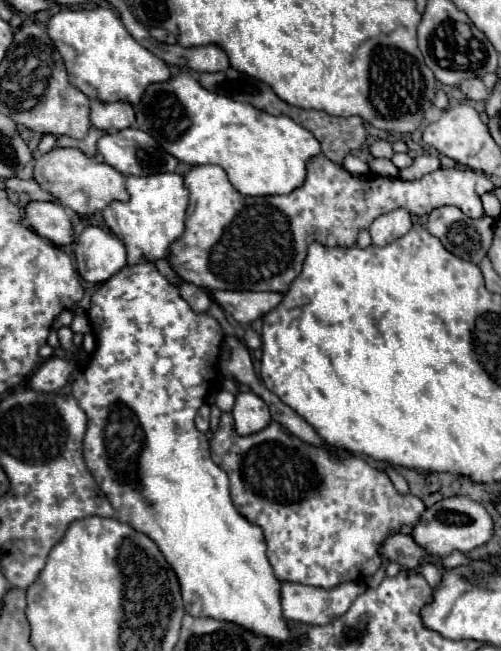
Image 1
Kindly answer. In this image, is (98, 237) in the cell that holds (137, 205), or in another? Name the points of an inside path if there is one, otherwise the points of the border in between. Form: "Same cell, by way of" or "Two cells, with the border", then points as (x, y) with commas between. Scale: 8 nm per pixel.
Two cells, with the border (107, 229), (109, 231), (112, 231), (126, 245), (127, 265)

